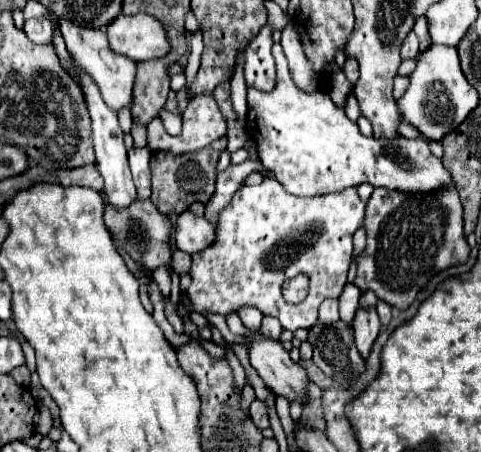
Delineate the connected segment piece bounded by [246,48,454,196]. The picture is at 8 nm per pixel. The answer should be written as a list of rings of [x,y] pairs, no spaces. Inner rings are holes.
[[[274,48],[274,56],[276,56],[276,86],[274,86],[272,92],[258,92],[256,88],[248,88],[248,110],[250,110],[250,112],[248,112],[246,122],[248,122],[248,126],[250,126],[252,134],[254,134],[254,142],[256,142],[256,146],[258,146],[258,158],[260,158],[260,162],[264,164],[264,168],[268,168],[268,170],[274,174],[274,178],[286,188],[286,192],[296,194],[296,196],[322,196],[322,194],[340,192],[340,190],[344,190],[344,188],[360,186],[360,184],[368,182],[368,184],[372,184],[374,188],[398,190],[398,192],[406,192],[406,194],[416,194],[416,192],[418,192],[418,194],[436,194],[436,192],[442,192],[442,190],[446,190],[446,188],[450,188],[450,186],[454,184],[450,172],[442,166],[442,160],[438,160],[438,158],[430,152],[426,140],[422,140],[422,138],[410,140],[410,138],[398,136],[398,140],[392,142],[392,140],[376,140],[376,138],[366,138],[366,136],[362,136],[362,132],[358,130],[356,122],[352,122],[352,120],[344,114],[344,108],[338,108],[338,106],[330,100],[330,96],[328,96],[326,92],[310,92],[310,94],[308,94],[308,92],[300,90],[300,88],[292,82],[290,72],[288,72],[288,62],[286,62],[286,56],[284,56],[282,48]]]

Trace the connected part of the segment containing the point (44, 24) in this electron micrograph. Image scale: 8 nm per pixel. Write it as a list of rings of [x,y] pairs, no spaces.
[[[38,18],[38,20],[28,20],[24,24],[26,36],[34,44],[52,44],[52,22],[48,18]]]

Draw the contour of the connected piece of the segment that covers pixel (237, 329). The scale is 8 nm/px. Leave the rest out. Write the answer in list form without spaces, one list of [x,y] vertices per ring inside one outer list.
[[[230,314],[228,318],[226,318],[226,322],[228,322],[228,328],[234,332],[234,334],[240,334],[240,336],[250,336],[248,332],[246,332],[246,328],[244,328],[244,324],[242,324],[242,320],[240,320],[240,316],[238,314]]]

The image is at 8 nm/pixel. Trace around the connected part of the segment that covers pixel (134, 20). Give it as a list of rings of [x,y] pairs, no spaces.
[[[148,14],[118,16],[106,26],[110,48],[134,62],[162,58],[170,52],[170,42],[162,22]]]

